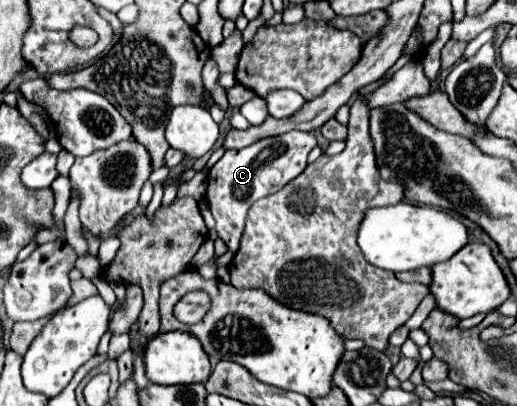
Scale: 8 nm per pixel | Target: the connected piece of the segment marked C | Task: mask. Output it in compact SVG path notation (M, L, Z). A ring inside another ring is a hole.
M289 131L277 137L261 139L243 149L225 151L225 155L215 163L215 167L211 167L207 175L207 203L211 205L213 217L217 221L219 237L227 243L229 251L235 253L239 249L239 239L251 205L257 199L279 191L291 179L301 175L307 167L307 155L315 145L317 139L313 133Z

